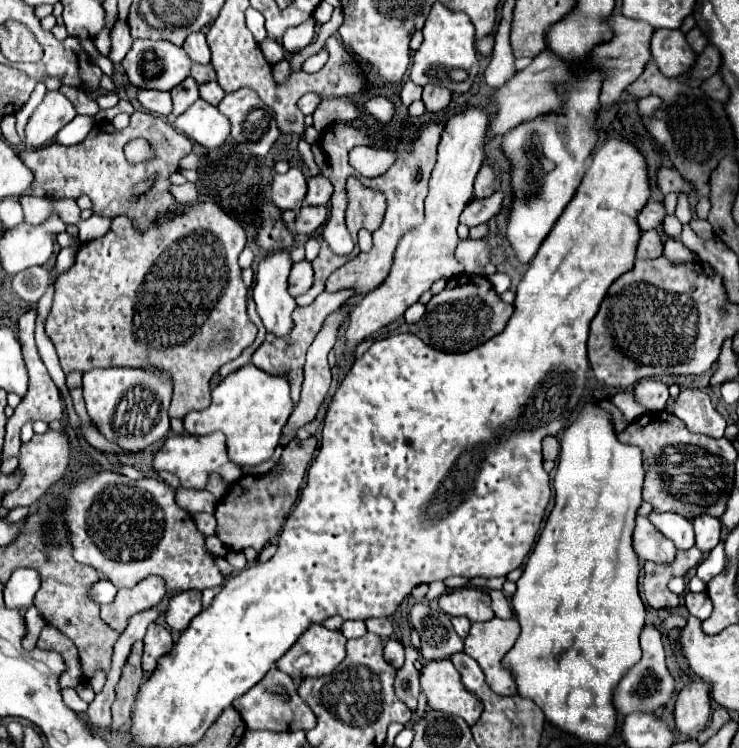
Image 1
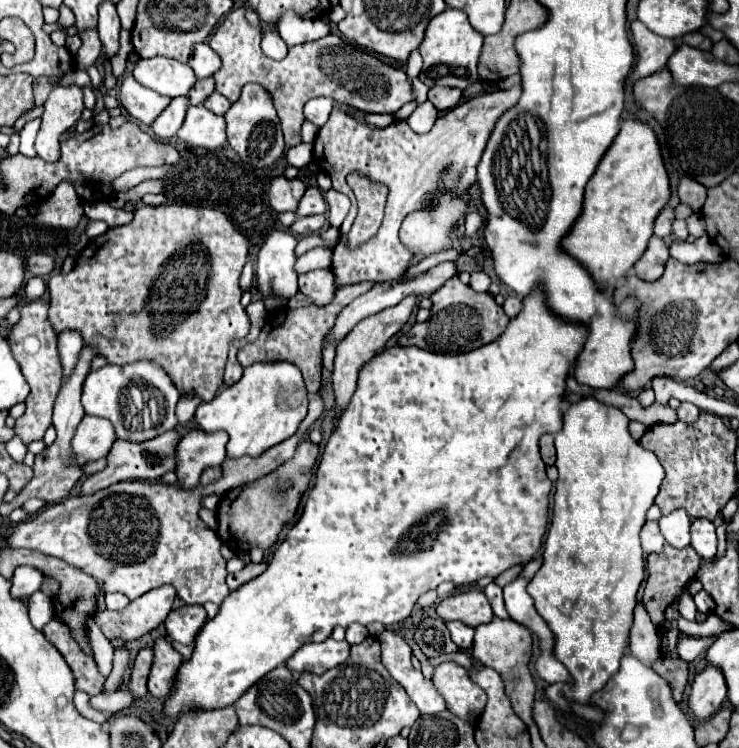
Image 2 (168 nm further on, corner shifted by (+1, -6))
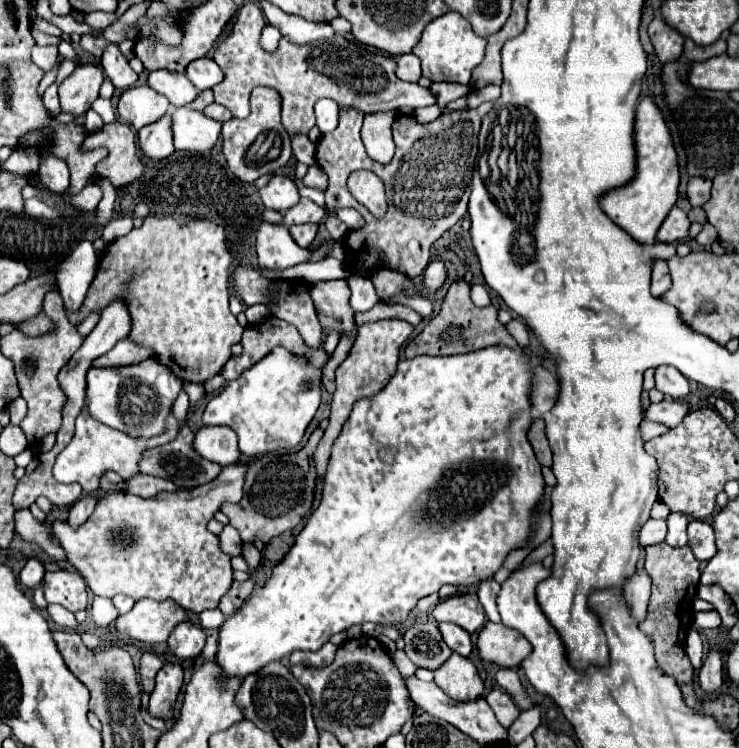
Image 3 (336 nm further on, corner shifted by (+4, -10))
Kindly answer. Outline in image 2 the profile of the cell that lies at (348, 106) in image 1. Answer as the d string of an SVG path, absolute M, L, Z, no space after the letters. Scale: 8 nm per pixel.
M365 114L365 116L363 116L363 120L365 120L367 124L371 124L371 126L385 128L385 126L389 126L395 118L393 118L391 114Z

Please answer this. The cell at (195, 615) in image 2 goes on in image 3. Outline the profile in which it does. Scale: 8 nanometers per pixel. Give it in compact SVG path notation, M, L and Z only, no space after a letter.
M184 622L176 626L176 630L172 630L168 638L168 650L180 662L198 658L204 644L206 644L206 632L192 622Z

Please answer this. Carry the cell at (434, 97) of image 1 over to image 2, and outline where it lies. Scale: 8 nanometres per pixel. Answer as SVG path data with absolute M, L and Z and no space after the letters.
M431 88L429 90L429 102L439 110L439 112L445 112L445 110L451 110L453 106L457 106L461 100L461 90L455 90L455 88Z

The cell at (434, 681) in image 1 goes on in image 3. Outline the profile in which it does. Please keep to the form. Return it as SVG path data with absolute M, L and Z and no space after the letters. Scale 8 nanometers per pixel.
M452 654L438 670L434 670L434 682L450 698L460 702L478 700L484 692L484 682L472 660L458 654Z

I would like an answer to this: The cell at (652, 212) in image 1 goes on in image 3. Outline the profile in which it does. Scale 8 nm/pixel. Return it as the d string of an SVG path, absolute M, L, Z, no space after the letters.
M674 206L670 210L670 214L666 216L666 220L662 222L656 240L660 242L680 242L684 238L688 238L688 228L690 228L690 220L688 214L684 210L680 210L678 206Z

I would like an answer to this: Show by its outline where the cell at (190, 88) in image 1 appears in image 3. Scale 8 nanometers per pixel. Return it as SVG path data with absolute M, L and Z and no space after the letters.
M170 116L160 118L160 122L148 124L138 132L138 146L142 156L150 160L164 160L174 152Z

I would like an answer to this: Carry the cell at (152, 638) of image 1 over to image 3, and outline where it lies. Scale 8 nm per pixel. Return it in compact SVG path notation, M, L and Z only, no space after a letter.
M168 662L164 670L156 676L156 688L150 694L150 704L148 704L148 714L160 720L170 720L174 718L174 704L182 688L182 666Z

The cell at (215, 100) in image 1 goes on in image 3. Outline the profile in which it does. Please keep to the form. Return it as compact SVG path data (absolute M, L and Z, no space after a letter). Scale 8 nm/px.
M210 104L208 108L204 108L204 114L208 118L212 118L212 120L218 120L218 122L226 122L228 118L232 118L232 114L224 106L220 106L220 104Z

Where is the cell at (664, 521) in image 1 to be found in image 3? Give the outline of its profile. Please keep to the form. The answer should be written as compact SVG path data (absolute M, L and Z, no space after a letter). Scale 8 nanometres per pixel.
M672 512L672 514L668 516L668 536L666 536L666 542L668 542L670 546L686 546L686 544L688 544L686 526L688 526L686 514Z

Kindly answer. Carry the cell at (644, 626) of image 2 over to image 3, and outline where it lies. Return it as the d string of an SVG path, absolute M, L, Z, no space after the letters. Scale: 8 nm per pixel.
M638 568L632 578L628 578L628 582L624 584L624 596L626 596L626 602L630 604L632 608L632 614L642 622L644 620L644 614L646 614L646 604L648 604L648 598L650 598L650 576L644 568Z

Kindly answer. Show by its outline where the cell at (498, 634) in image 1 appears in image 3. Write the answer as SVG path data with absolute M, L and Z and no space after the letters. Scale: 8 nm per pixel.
M486 622L478 636L480 656L502 668L518 668L532 652L530 642L514 628Z

